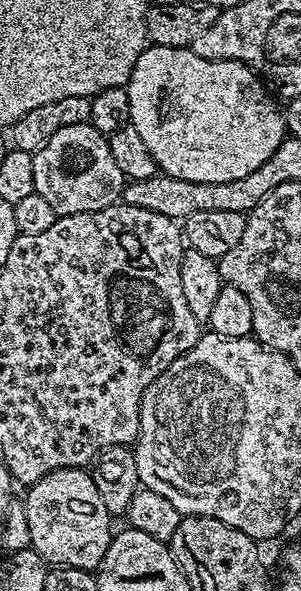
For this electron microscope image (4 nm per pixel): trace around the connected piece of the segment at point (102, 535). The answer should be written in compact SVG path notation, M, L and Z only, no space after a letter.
M63 468L46 474L28 489L28 497L22 500L26 510L26 522L30 522L30 538L32 551L40 555L41 560L52 566L62 568L80 568L84 572L99 569L104 560L106 550L114 535L114 517L106 510L102 498L98 494L98 486L94 486L91 471L84 468Z

